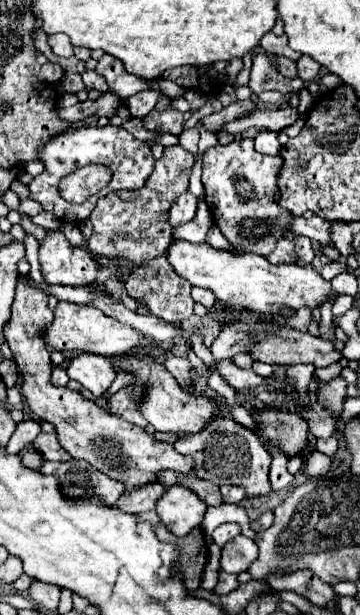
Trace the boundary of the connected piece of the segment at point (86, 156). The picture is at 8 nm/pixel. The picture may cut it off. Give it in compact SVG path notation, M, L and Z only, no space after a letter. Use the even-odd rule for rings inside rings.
M110 124L108 126L84 126L84 128L78 128L78 130L70 128L64 134L58 134L56 138L52 138L48 142L48 146L42 148L40 160L44 162L46 170L44 170L44 174L36 176L30 182L30 186L28 186L30 188L30 198L40 202L46 212L56 214L64 224L78 224L78 220L88 218L90 212L96 206L96 200L100 196L106 196L108 192L140 188L146 182L146 178L152 172L152 168L154 168L154 156L150 152L150 144L134 138L128 130L118 128L118 126L110 126ZM88 164L100 164L100 166L110 168L112 170L112 182L104 190L100 190L98 194L90 196L82 204L72 204L72 202L62 200L60 190L58 190L60 180L64 176L72 174L76 168L88 166Z

